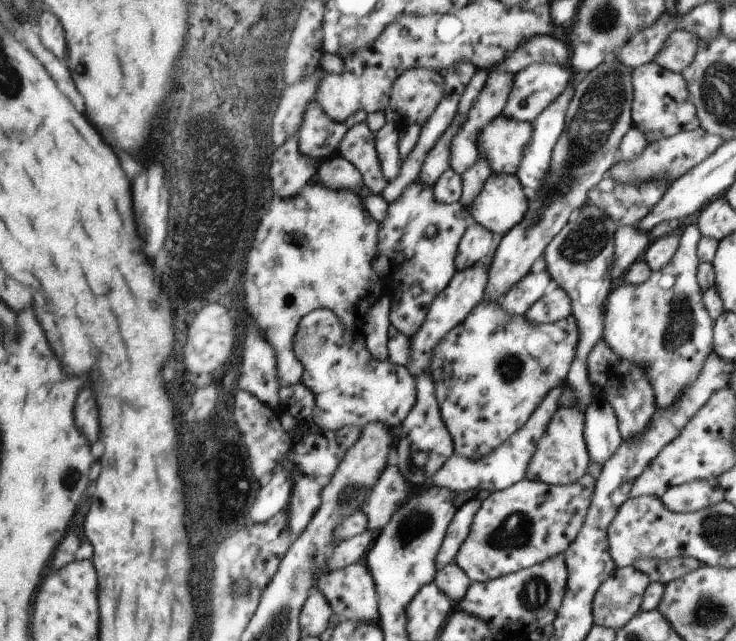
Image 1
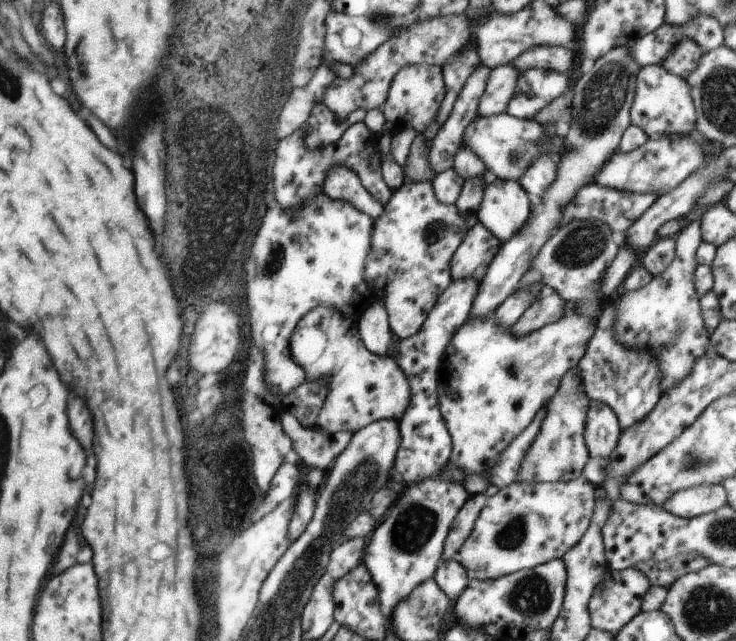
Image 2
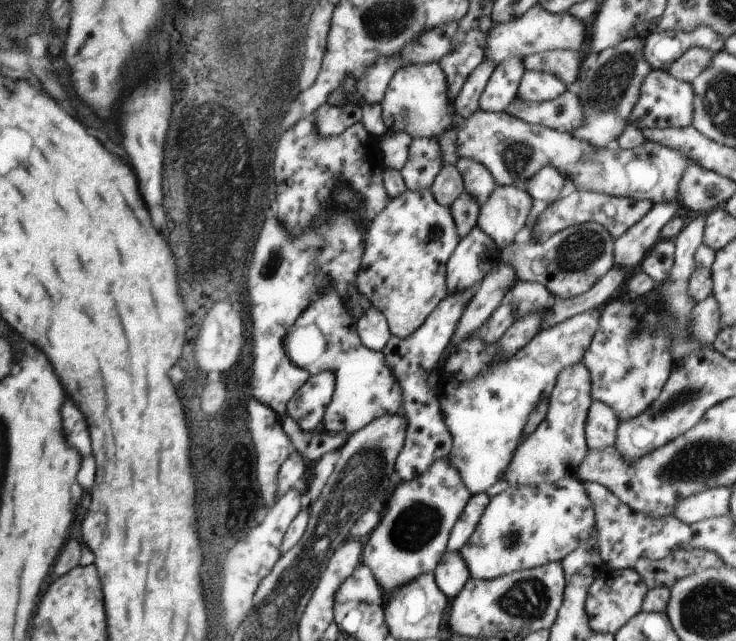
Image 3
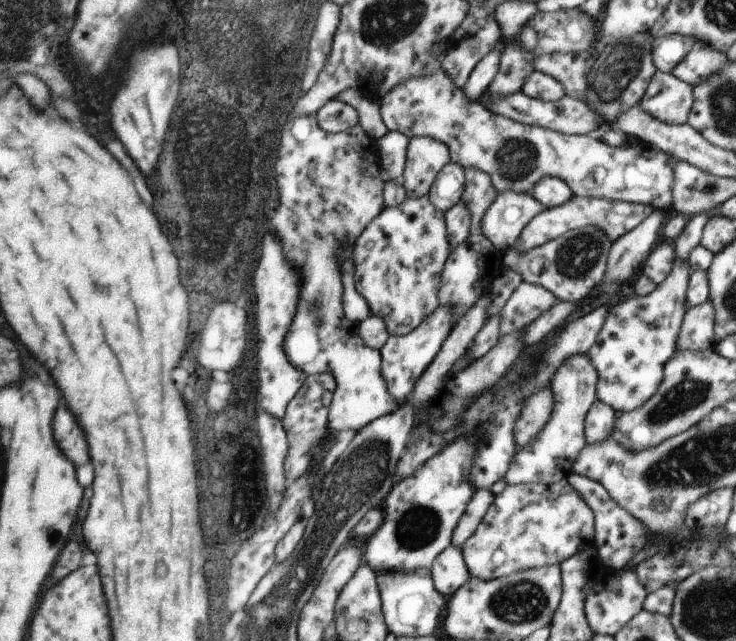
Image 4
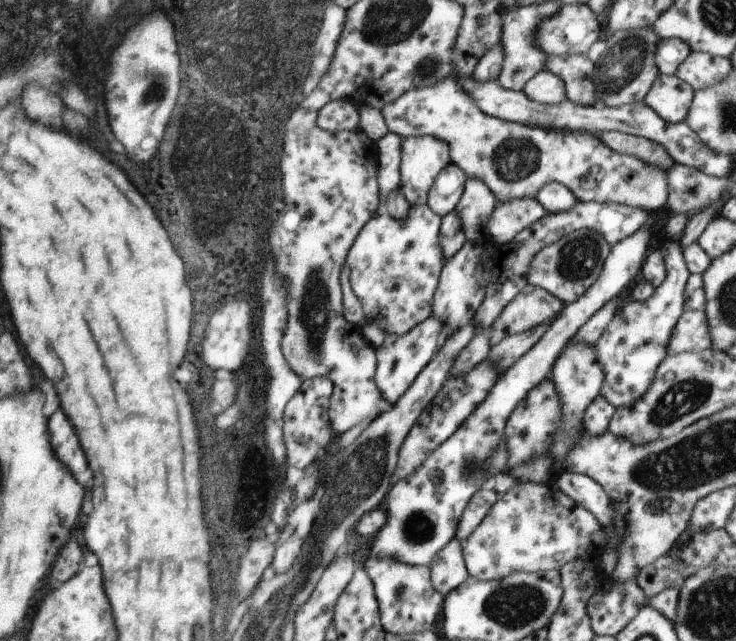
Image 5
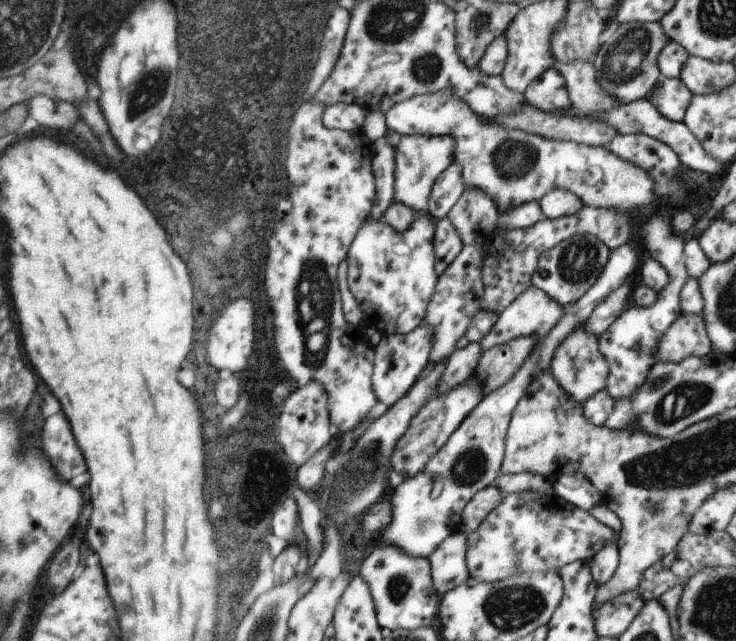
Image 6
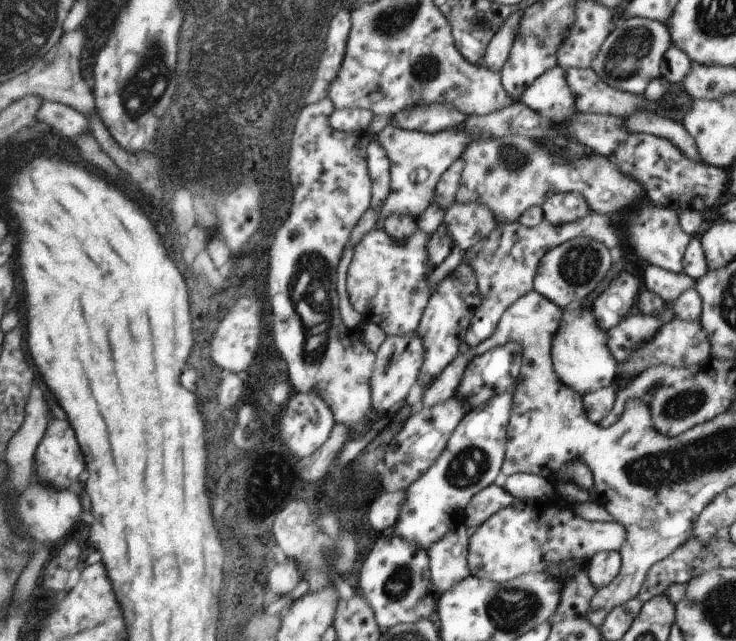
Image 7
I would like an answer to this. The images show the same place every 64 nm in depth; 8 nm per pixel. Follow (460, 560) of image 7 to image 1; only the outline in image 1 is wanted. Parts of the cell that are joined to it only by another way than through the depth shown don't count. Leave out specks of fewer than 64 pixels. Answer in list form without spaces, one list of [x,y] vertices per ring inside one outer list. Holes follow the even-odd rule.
[[[453,562],[445,568],[437,568],[435,572],[435,586],[457,606],[471,588],[469,576]]]

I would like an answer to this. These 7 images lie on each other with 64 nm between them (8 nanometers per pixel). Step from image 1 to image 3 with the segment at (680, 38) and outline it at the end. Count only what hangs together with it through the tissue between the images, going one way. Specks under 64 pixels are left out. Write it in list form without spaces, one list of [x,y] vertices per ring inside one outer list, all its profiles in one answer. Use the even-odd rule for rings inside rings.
[[[695,46],[687,48],[665,68],[665,72],[677,80],[683,80],[689,84],[689,80],[697,80],[697,76],[701,76],[701,72],[705,72],[705,68],[709,68],[711,56],[713,54],[709,50],[695,48]]]

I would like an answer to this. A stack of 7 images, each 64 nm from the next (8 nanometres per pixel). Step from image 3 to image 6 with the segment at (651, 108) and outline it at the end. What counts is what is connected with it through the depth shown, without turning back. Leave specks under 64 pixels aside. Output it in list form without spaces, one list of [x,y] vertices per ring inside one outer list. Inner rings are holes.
[[[659,78],[657,88],[653,88],[653,92],[649,92],[647,96],[647,100],[657,108],[657,112],[661,112],[661,116],[677,124],[683,122],[691,98],[693,92],[679,78]]]

